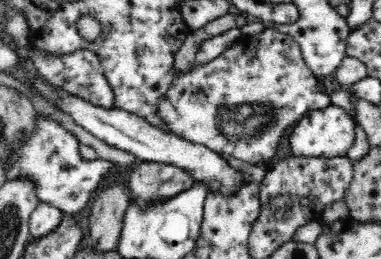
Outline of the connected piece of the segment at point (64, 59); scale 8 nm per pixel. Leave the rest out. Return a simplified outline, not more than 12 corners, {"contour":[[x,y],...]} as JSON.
{"contour":[[26,46],[40,74],[95,106],[114,90],[95,53],[51,54]]}

